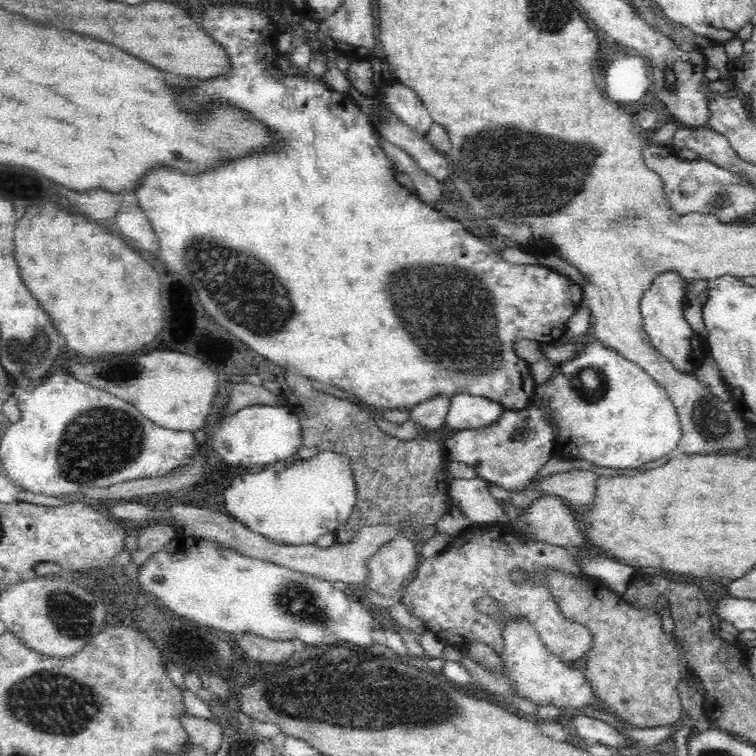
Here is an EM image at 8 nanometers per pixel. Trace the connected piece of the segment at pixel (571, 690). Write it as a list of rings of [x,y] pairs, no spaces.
[[[508,619],[506,620],[506,628],[504,628],[504,632],[502,632],[502,636],[504,637],[504,654],[500,656],[503,662],[503,669],[508,671],[508,676],[503,676],[510,679],[510,683],[514,685],[513,687],[513,695],[514,697],[520,697],[520,699],[528,699],[531,700],[536,705],[544,705],[544,704],[554,704],[557,707],[568,708],[570,710],[599,710],[598,700],[596,700],[592,685],[590,685],[590,681],[586,681],[586,674],[580,672],[576,667],[573,667],[573,662],[562,662],[559,658],[556,658],[547,648],[544,646],[544,643],[540,640],[538,636],[538,631],[533,628],[533,626],[526,619]]]

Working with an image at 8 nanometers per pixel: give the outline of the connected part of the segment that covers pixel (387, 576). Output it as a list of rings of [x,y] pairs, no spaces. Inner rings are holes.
[[[400,535],[384,544],[368,561],[371,580],[365,589],[383,597],[401,592],[406,580],[416,575],[422,561],[415,543],[415,539]]]

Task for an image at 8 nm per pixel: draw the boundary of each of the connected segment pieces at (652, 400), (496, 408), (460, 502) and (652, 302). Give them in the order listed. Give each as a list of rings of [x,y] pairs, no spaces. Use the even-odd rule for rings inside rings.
[[[593,335],[588,336],[580,344],[578,353],[572,359],[568,359],[561,367],[560,373],[557,376],[550,377],[547,381],[542,384],[537,385],[535,388],[535,395],[533,400],[537,402],[538,406],[541,408],[546,408],[550,412],[550,420],[552,420],[553,427],[555,428],[555,445],[553,450],[553,456],[555,458],[562,458],[565,460],[586,460],[586,462],[591,462],[596,466],[604,466],[604,468],[640,468],[646,462],[654,462],[654,460],[660,460],[664,456],[673,456],[670,454],[672,450],[676,450],[678,446],[678,441],[682,436],[681,424],[679,421],[679,416],[677,415],[677,409],[671,401],[670,395],[660,386],[647,372],[644,372],[643,368],[640,368],[637,364],[626,360],[623,356],[620,356],[614,349],[608,348],[601,344],[598,339],[594,338]],[[584,368],[592,368],[598,375],[598,380],[596,384],[584,384],[580,379],[580,372]]]
[[[460,392],[450,399],[445,422],[448,428],[456,431],[482,428],[482,426],[494,424],[502,412],[504,408],[499,402]]]
[[[449,477],[448,484],[452,505],[459,508],[470,522],[474,522],[474,524],[509,522],[504,507],[502,507],[502,502],[490,493],[490,484],[484,479],[476,477],[466,480]]]
[[[673,270],[659,274],[642,295],[640,312],[643,318],[643,329],[648,334],[650,344],[664,358],[667,358],[676,370],[687,373],[693,369],[688,362],[692,358],[692,340],[695,340],[697,335],[683,317],[684,300],[686,300],[685,281],[686,278],[682,278]]]

